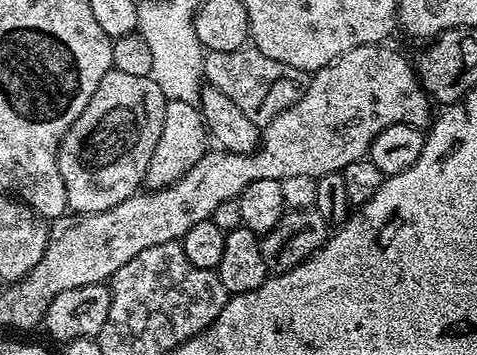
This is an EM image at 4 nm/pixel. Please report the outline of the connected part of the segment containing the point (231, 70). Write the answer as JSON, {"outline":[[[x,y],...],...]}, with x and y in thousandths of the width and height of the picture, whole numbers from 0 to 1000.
{"outline":[[[526,127],[497,144],[434,144],[426,161],[426,223],[486,279],[526,346],[545,352],[572,341],[572,330],[631,285],[639,242],[637,203],[614,194],[614,183],[572,172],[572,161],[556,161],[556,149]]]}

